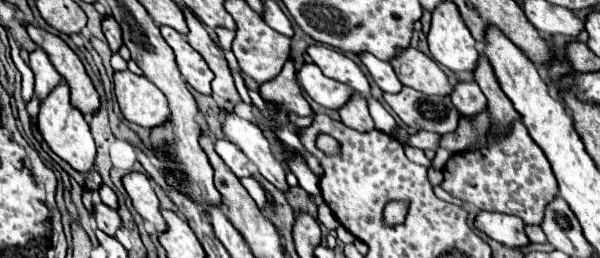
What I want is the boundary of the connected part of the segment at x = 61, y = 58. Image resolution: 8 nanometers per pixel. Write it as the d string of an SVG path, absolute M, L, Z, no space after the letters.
M27 25L27 33L47 53L51 65L57 69L57 73L69 85L71 105L75 109L79 109L85 117L95 115L101 107L99 93L95 91L91 79L87 77L85 67L79 61L79 57L57 35L51 35L51 33L35 27L35 25Z

